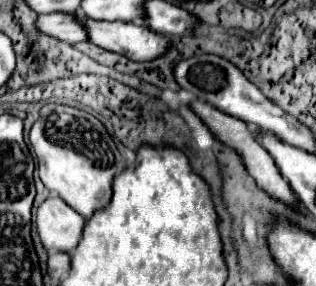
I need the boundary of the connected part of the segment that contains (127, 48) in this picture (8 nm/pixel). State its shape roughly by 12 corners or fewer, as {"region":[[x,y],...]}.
{"region":[[84,19],[94,45],[132,61],[172,47],[140,23]]}

